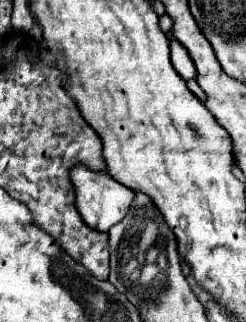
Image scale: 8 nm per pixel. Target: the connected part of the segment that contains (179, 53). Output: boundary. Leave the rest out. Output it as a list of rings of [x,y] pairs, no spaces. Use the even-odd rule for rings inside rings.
[[[171,40],[171,62],[173,62],[173,68],[177,70],[177,74],[179,74],[183,80],[195,78],[193,60],[189,60],[183,44],[177,44],[175,40]]]

